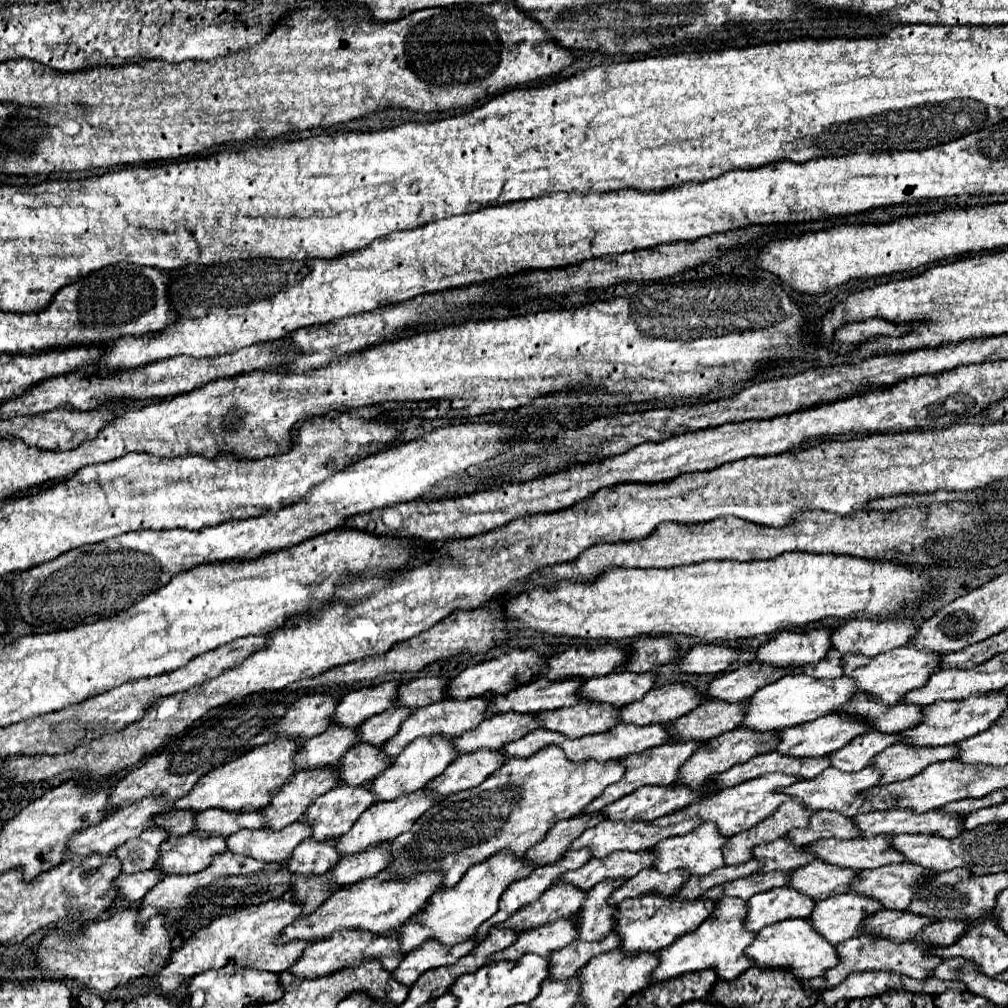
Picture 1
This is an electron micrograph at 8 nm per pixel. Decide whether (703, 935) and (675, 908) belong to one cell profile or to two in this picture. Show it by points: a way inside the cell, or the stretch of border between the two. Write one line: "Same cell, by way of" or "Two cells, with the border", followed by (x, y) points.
Two cells, with the border (658, 953), (662, 948), (670, 946), (670, 944), (673, 944), (684, 934), (696, 930), (714, 911), (716, 898)

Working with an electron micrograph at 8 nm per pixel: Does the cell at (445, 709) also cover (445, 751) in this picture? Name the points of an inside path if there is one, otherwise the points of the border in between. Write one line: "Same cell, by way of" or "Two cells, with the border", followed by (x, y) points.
Two cells, with the border (394, 760), (416, 738), (433, 736), (434, 734), (447, 734), (455, 737)

